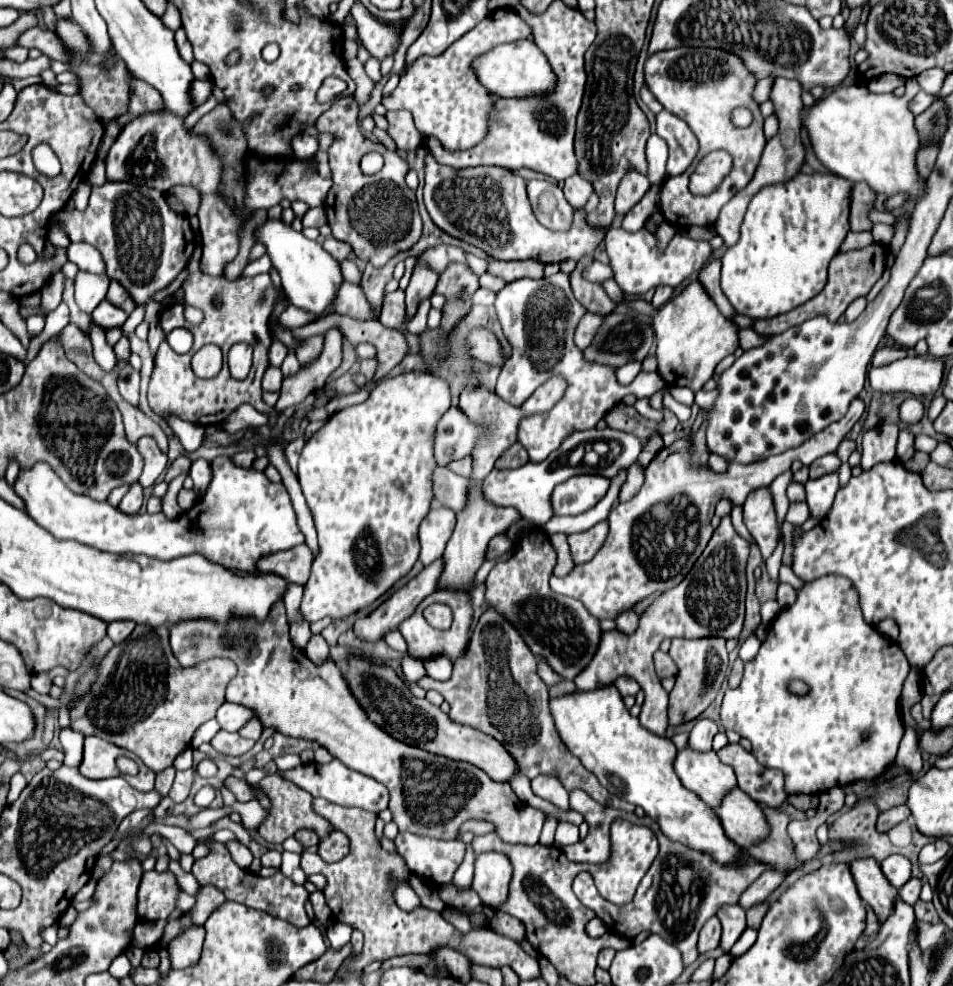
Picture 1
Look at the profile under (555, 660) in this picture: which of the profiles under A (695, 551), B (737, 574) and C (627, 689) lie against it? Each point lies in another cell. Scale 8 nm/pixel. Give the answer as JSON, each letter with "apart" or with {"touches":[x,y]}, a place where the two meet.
{"A":{"touches":[571,597]},"B":{"touches":[592,656]},"C":"apart"}

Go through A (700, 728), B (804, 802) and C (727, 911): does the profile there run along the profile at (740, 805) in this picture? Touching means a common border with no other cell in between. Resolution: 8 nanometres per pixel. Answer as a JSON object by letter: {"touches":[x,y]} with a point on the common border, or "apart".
{"A":"apart","B":"apart","C":"apart"}

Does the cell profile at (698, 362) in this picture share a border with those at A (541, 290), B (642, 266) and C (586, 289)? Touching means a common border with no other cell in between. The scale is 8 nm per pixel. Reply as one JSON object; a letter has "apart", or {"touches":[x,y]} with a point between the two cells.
{"A":{"touches":[662,378]},"B":{"touches":[619,287]},"C":{"touches":[607,294]}}

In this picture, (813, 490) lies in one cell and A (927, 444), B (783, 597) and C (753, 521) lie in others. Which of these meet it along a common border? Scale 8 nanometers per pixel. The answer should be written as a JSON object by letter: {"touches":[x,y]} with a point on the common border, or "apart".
{"A":"apart","B":"apart","C":"apart"}

